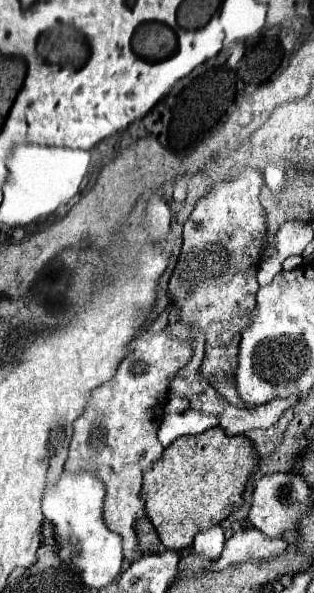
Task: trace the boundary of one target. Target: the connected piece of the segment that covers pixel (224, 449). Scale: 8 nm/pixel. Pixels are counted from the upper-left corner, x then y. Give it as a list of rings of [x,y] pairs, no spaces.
[[[212,427],[210,431],[204,431],[196,437],[178,437],[168,449],[164,449],[164,455],[152,467],[148,467],[148,471],[144,471],[144,483],[140,491],[146,515],[156,527],[162,545],[176,551],[186,549],[192,545],[196,533],[206,527],[206,521],[208,527],[214,527],[232,511],[236,511],[242,505],[242,491],[250,473],[256,469],[256,463],[258,455],[254,453],[252,443],[244,435],[228,437],[222,427]]]

